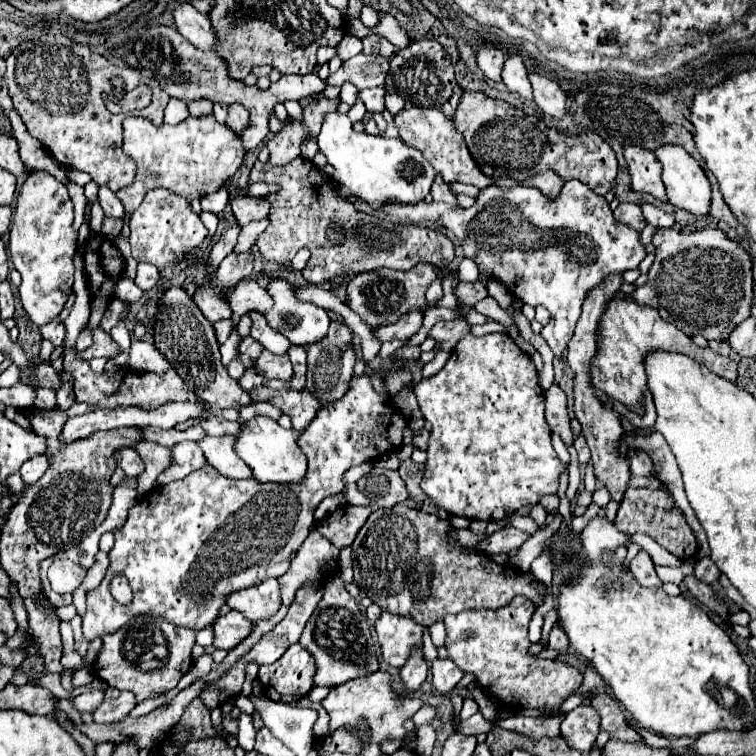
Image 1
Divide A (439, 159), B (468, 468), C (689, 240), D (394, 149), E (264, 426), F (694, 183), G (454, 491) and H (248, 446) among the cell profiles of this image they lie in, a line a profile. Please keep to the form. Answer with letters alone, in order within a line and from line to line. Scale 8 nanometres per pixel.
A
B G
C
D
E H
F

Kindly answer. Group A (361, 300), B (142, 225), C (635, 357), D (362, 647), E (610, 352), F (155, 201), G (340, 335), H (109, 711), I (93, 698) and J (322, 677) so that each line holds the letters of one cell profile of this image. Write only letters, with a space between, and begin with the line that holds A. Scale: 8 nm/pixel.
A
B F
C E
D J
G
H
I

